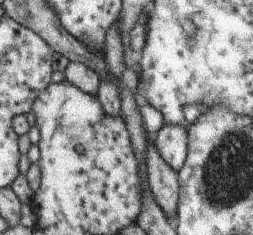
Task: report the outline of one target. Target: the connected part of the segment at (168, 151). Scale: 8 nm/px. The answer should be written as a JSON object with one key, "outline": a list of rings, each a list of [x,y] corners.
{"outline":[[[164,124],[154,135],[154,141],[163,158],[179,171],[187,158],[187,127],[178,124]]]}

